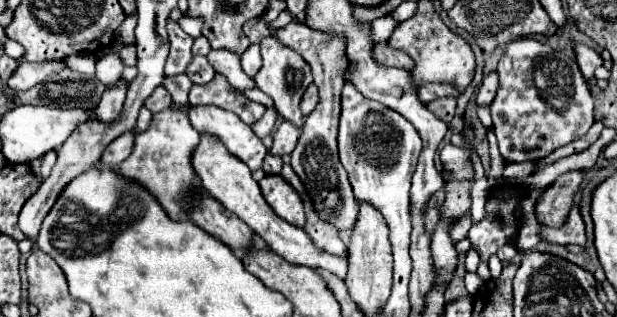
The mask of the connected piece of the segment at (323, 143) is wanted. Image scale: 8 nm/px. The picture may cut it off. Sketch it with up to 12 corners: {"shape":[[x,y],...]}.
{"shape":[[277,31],[311,65],[319,105],[291,167],[319,217],[351,229],[359,205],[339,161],[345,35]]}

